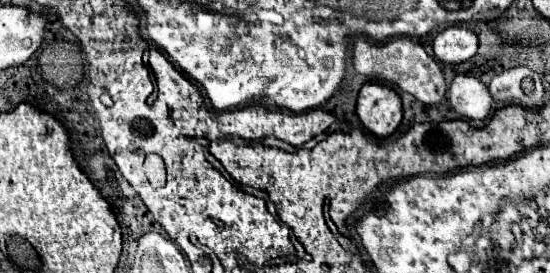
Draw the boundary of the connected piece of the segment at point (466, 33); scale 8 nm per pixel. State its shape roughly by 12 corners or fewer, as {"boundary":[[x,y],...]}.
{"boundary":[[453,25],[435,37],[443,63],[463,63],[477,53],[477,35]]}

